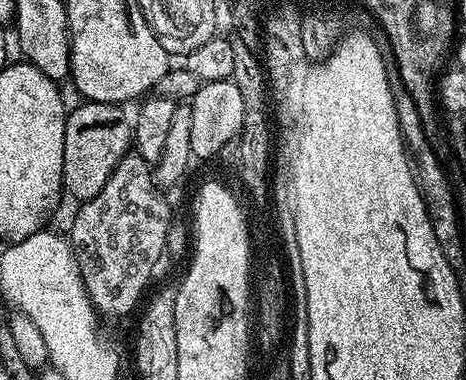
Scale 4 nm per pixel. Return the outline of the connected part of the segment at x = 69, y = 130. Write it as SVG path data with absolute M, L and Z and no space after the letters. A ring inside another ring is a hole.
M79 102L79 107L69 112L64 125L64 165L62 186L65 194L77 201L96 197L132 147L132 123L117 103Z

